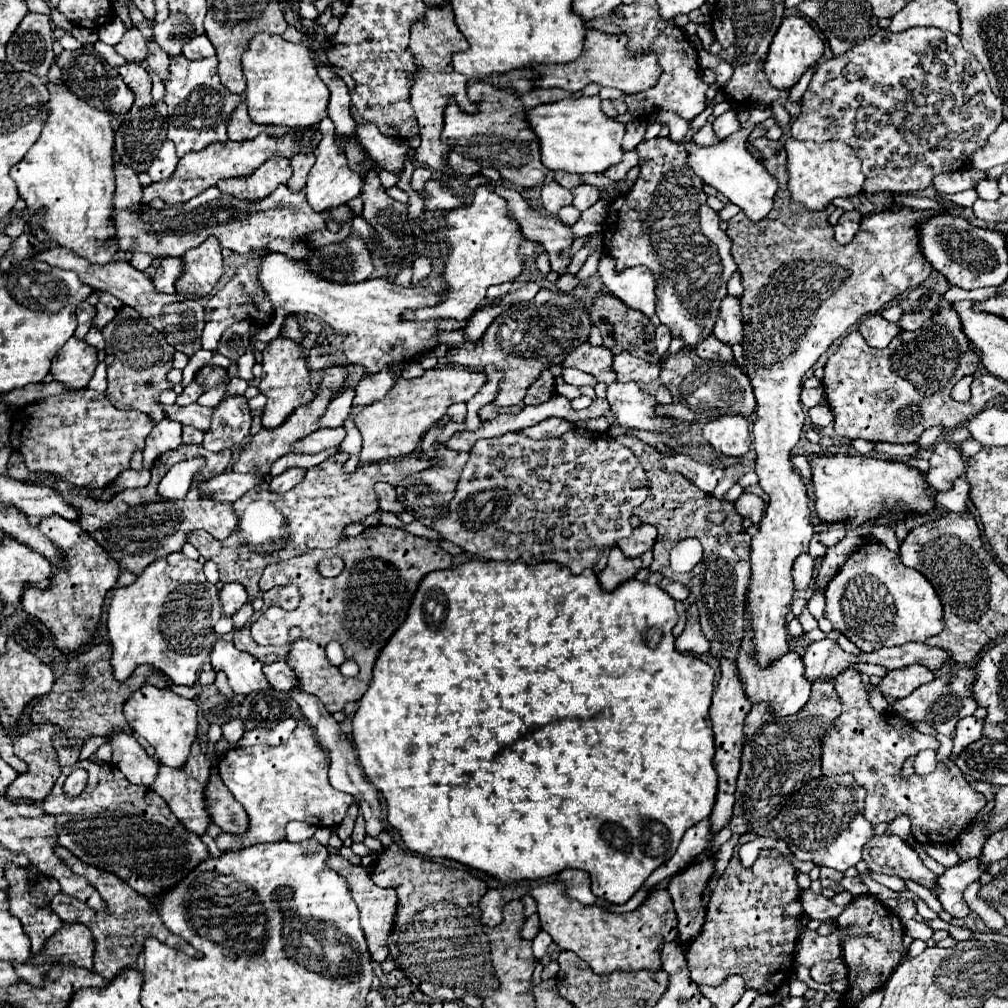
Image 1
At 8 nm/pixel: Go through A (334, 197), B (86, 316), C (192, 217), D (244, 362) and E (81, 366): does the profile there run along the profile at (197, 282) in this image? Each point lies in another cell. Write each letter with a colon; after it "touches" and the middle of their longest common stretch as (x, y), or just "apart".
A: apart
B: apart
C: touches (202, 242)
D: apart
E: apart

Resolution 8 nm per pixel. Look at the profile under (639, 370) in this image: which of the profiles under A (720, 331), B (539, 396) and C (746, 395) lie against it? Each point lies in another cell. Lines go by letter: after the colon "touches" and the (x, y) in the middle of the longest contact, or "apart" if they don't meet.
A: apart
B: apart
C: touches (665, 386)

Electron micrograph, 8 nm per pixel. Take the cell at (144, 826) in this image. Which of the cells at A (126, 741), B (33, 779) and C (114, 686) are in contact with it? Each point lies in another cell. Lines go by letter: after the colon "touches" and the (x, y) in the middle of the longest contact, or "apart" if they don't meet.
A: touches (126, 778)
B: touches (52, 788)
C: touches (71, 765)

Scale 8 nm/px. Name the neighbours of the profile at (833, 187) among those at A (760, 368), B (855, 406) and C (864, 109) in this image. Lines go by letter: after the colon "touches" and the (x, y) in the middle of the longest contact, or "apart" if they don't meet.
A: touches (789, 189)
B: apart
C: touches (845, 144)

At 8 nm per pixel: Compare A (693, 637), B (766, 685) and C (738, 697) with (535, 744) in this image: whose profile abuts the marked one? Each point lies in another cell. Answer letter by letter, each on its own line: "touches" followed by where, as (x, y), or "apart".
A: touches (685, 653)
B: apart
C: touches (714, 750)

